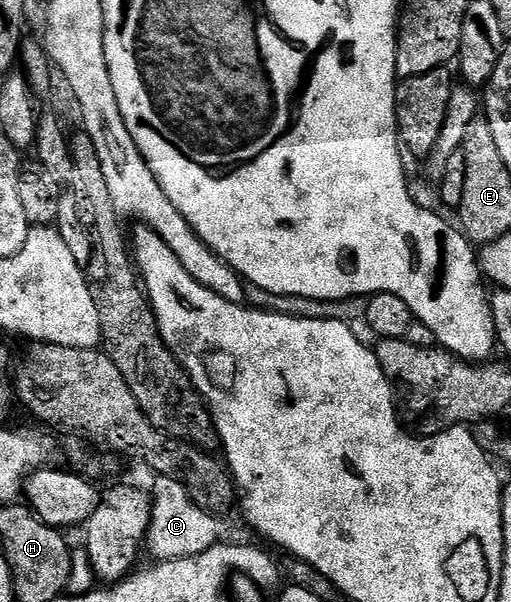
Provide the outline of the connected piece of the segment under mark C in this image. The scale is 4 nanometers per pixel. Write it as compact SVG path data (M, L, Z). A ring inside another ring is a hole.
M156 476L153 481L154 486L150 488L151 524L148 527L146 541L147 551L149 548L153 559L162 561L193 557L219 543L221 537L217 522L219 519L200 504L196 504L180 480L172 476Z

